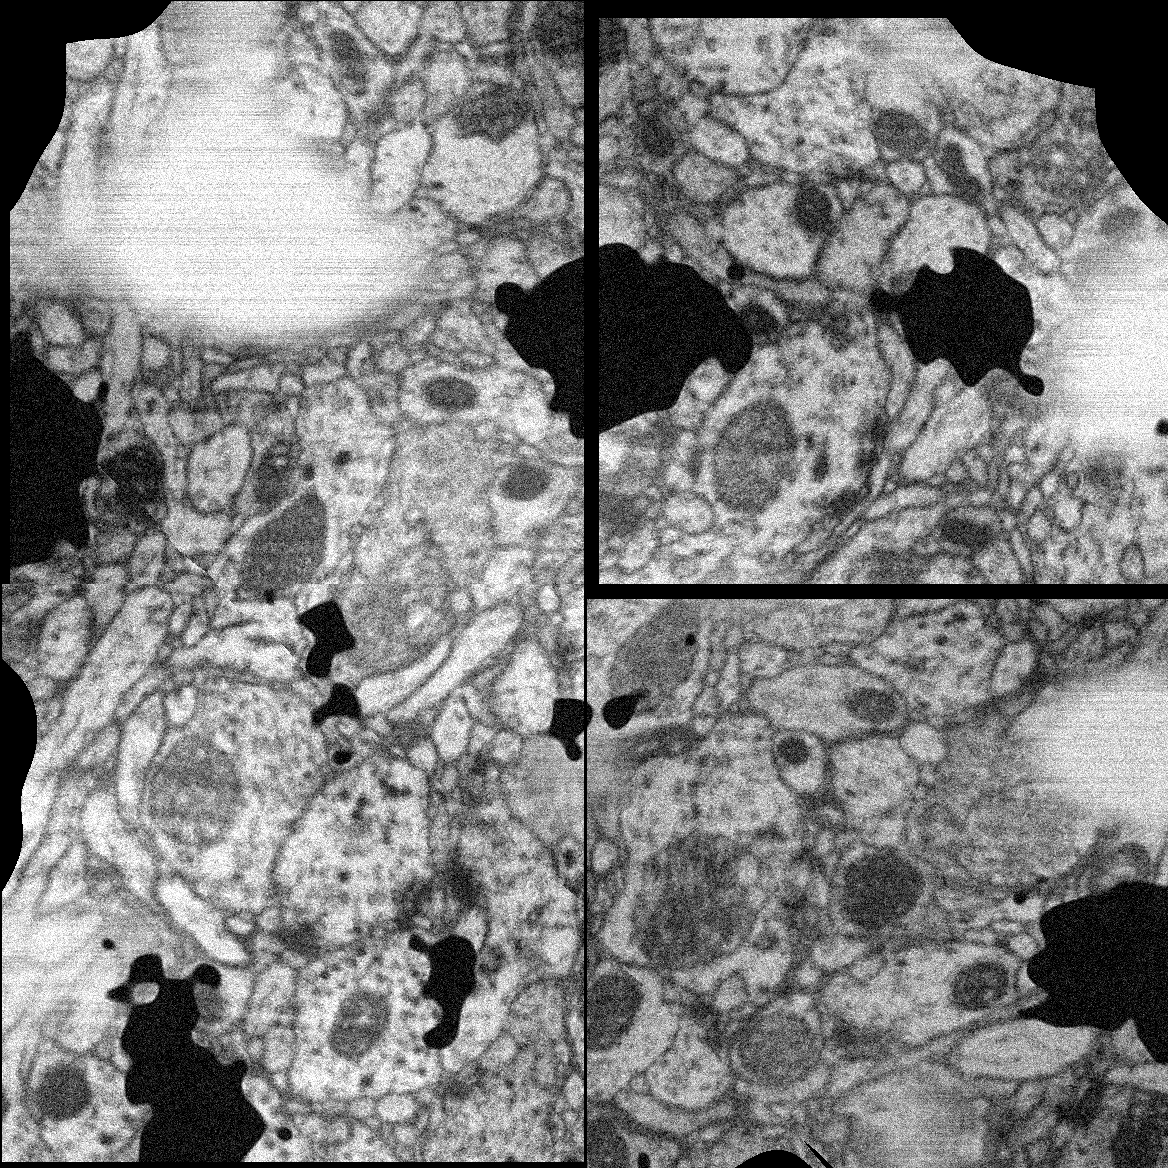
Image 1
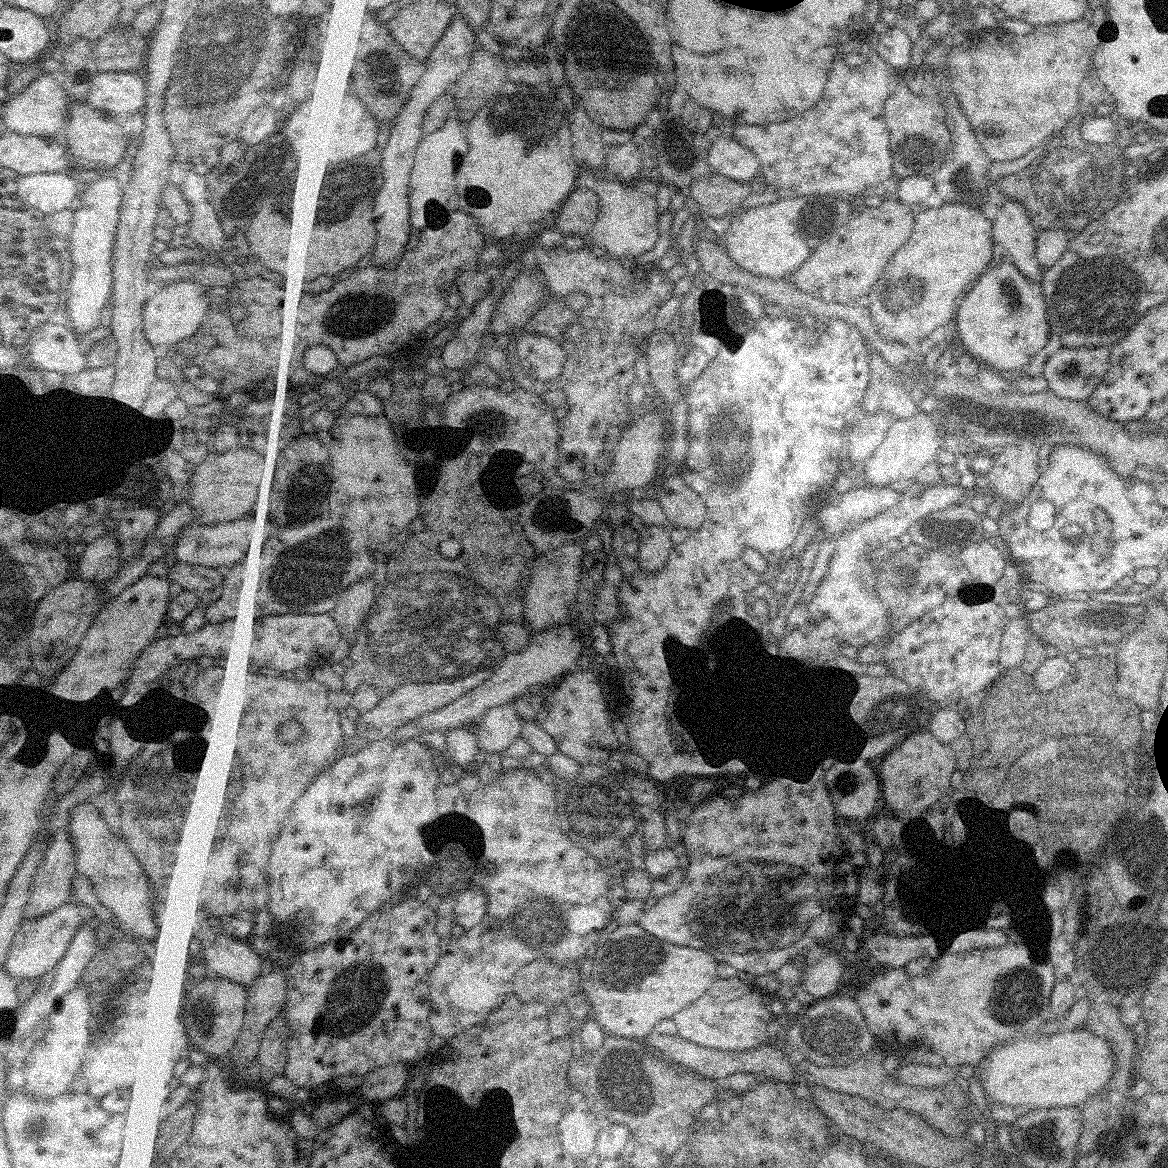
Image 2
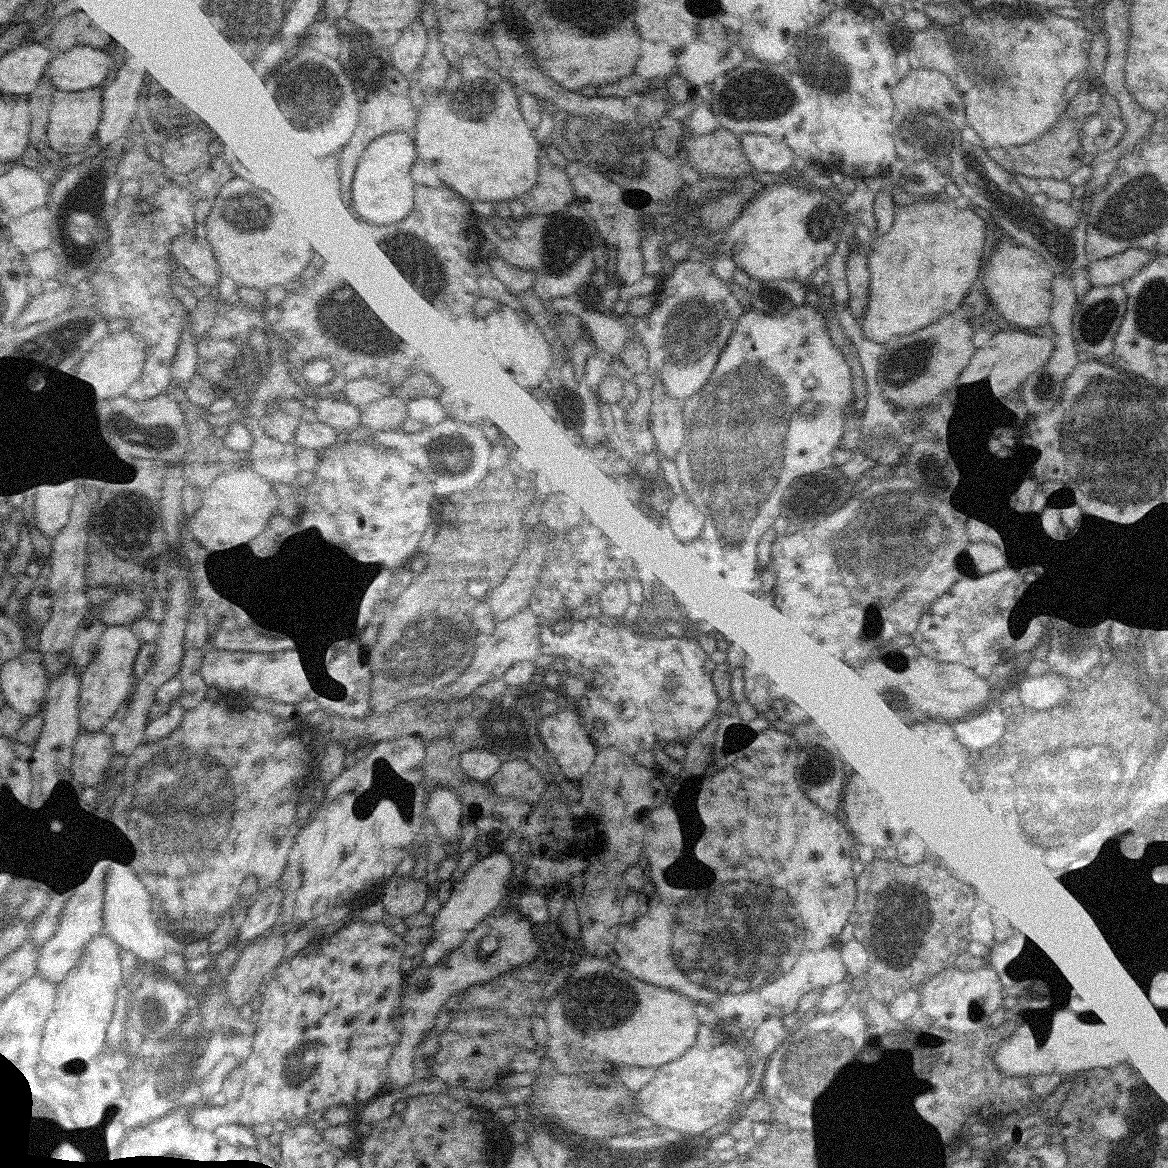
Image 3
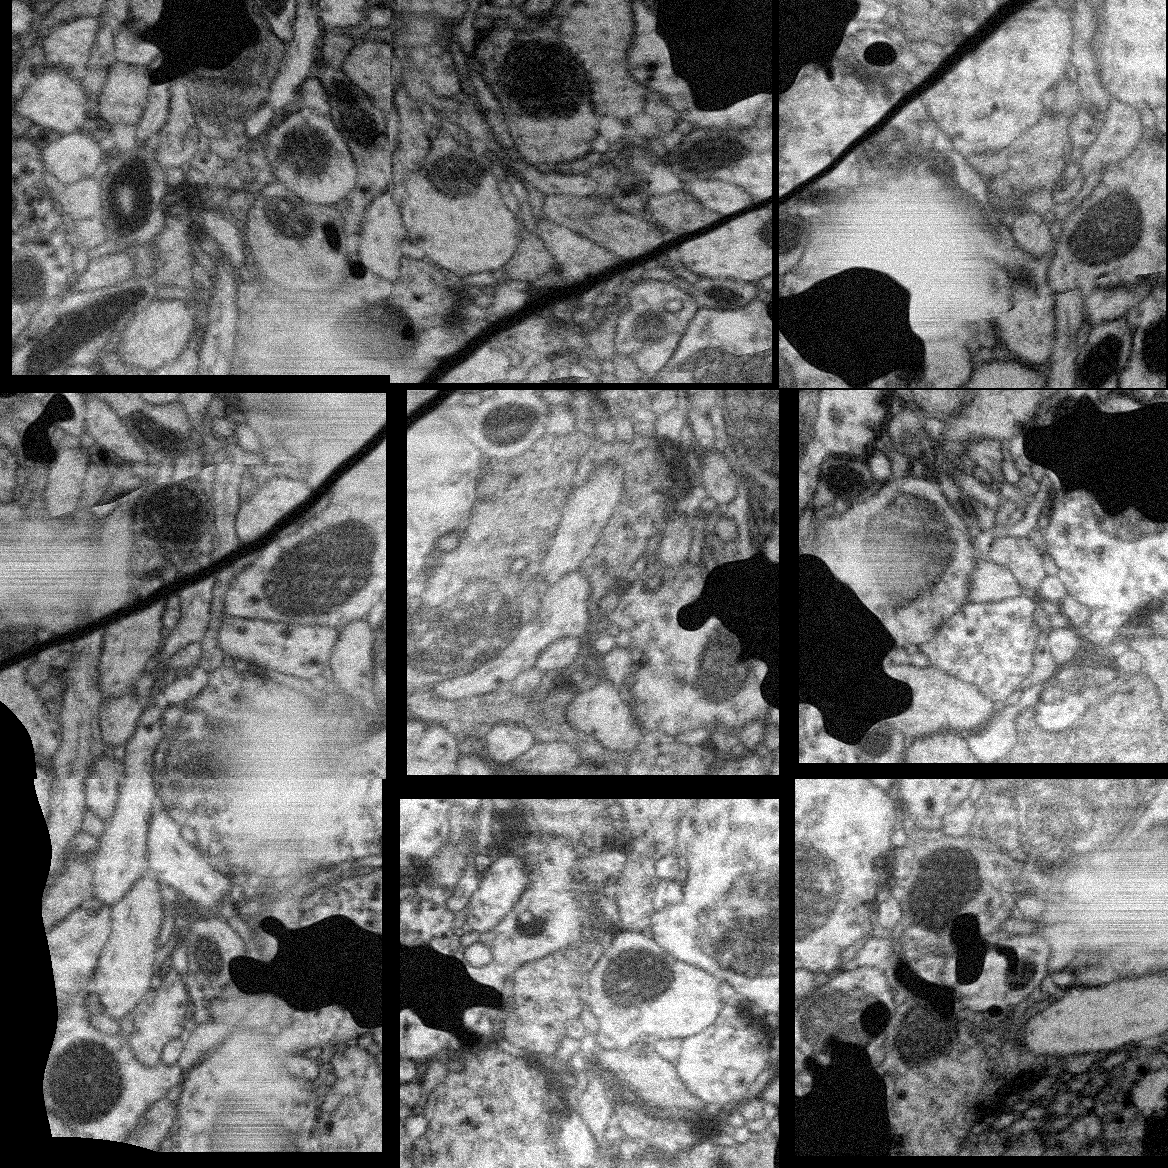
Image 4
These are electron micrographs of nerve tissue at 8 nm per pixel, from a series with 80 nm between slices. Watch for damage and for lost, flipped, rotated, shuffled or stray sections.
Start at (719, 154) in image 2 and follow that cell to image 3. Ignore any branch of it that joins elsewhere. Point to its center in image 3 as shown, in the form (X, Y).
(766, 154)

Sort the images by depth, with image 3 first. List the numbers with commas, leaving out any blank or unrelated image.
3, 4, 1, 2

